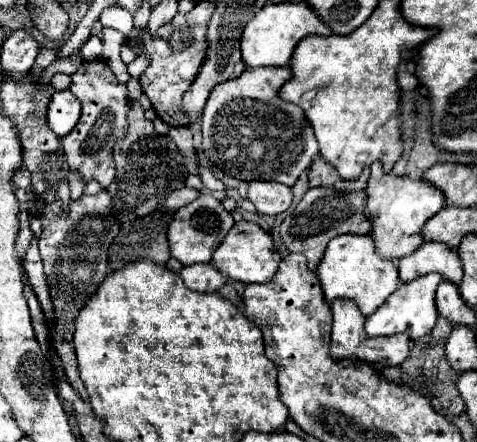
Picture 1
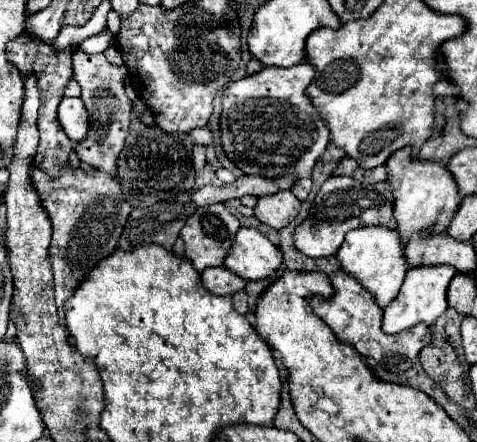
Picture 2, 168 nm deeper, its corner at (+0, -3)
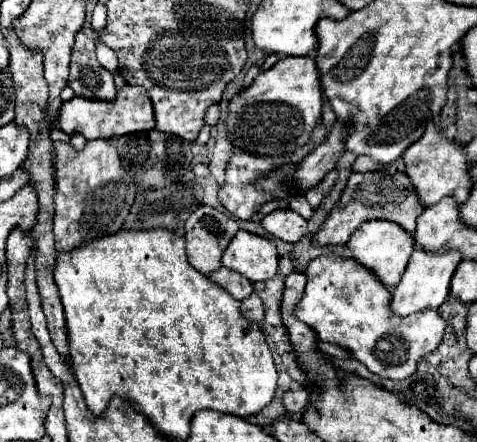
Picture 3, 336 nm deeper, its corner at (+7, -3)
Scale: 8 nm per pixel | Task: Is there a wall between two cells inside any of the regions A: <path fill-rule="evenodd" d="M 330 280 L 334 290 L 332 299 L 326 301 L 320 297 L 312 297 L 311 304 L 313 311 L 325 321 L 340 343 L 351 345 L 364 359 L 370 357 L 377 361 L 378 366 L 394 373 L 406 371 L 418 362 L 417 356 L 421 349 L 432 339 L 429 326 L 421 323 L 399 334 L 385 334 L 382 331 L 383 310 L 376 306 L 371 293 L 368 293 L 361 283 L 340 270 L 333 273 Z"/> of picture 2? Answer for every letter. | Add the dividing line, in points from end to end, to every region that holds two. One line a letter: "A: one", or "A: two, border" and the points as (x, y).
A: one

